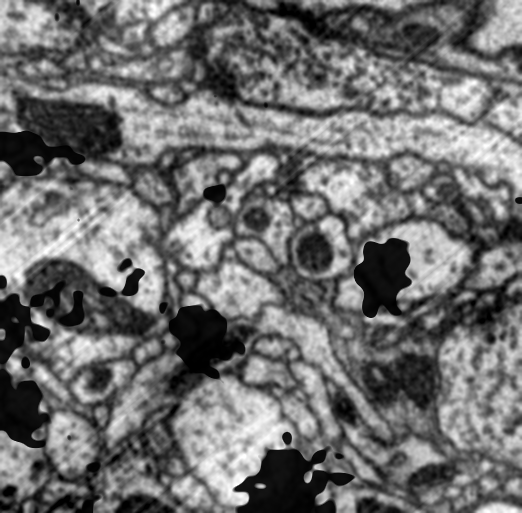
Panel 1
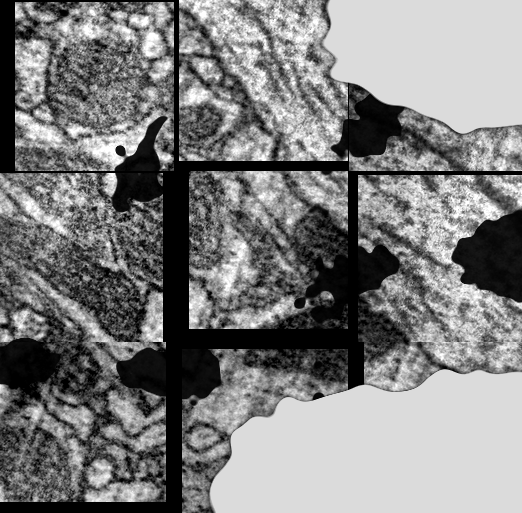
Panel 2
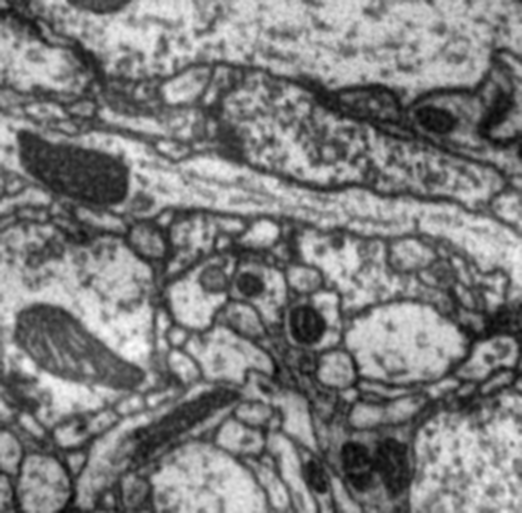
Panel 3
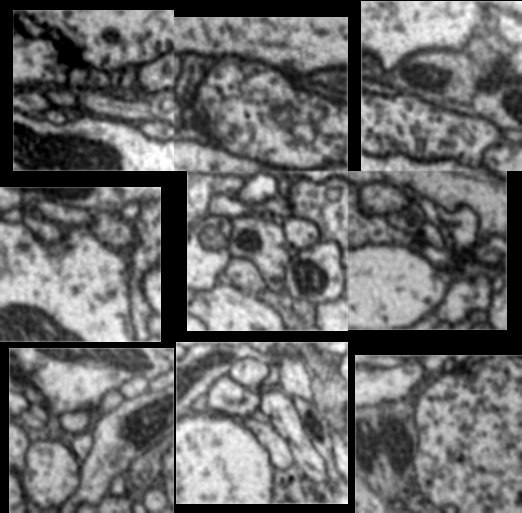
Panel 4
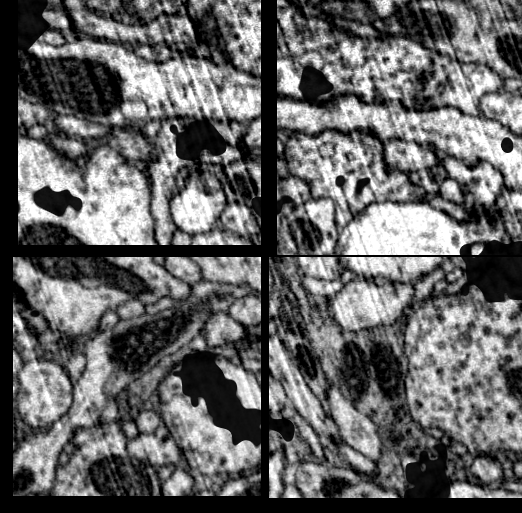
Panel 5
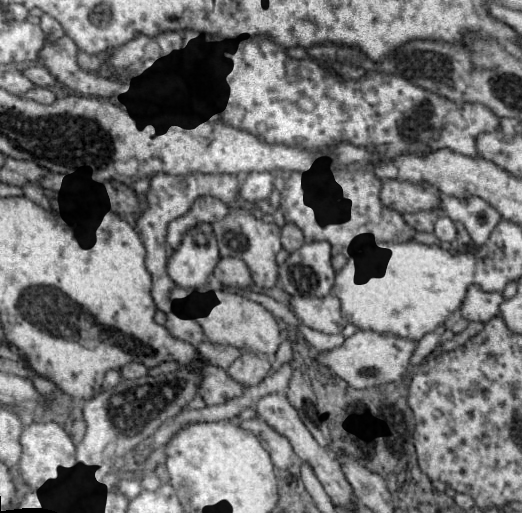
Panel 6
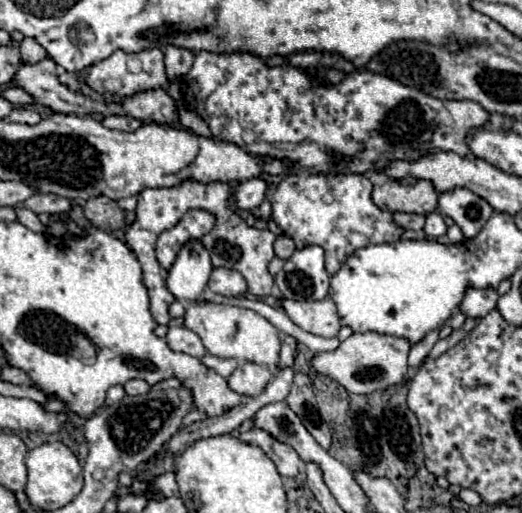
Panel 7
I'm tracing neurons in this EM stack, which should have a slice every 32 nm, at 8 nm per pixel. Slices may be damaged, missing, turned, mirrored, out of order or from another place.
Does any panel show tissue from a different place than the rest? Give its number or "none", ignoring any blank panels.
2

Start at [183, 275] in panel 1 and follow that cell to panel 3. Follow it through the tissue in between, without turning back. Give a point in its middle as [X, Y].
[178, 336]

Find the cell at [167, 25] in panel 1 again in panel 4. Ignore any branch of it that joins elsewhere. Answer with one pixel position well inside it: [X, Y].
[169, 73]

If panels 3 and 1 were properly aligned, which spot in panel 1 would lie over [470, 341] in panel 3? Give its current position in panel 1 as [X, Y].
[480, 252]

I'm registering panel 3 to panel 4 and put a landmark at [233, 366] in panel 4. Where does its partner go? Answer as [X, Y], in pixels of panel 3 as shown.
[237, 406]

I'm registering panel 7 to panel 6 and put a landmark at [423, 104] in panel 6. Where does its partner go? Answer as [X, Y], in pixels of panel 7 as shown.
[408, 103]

